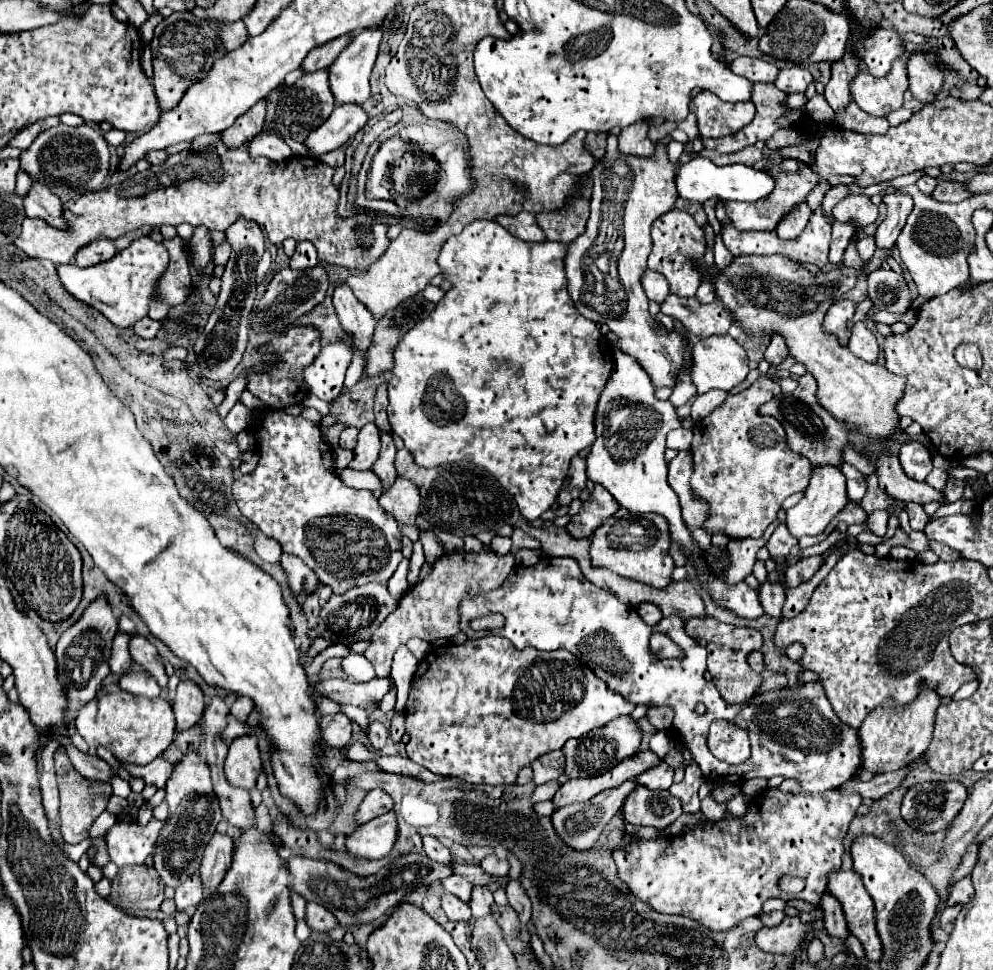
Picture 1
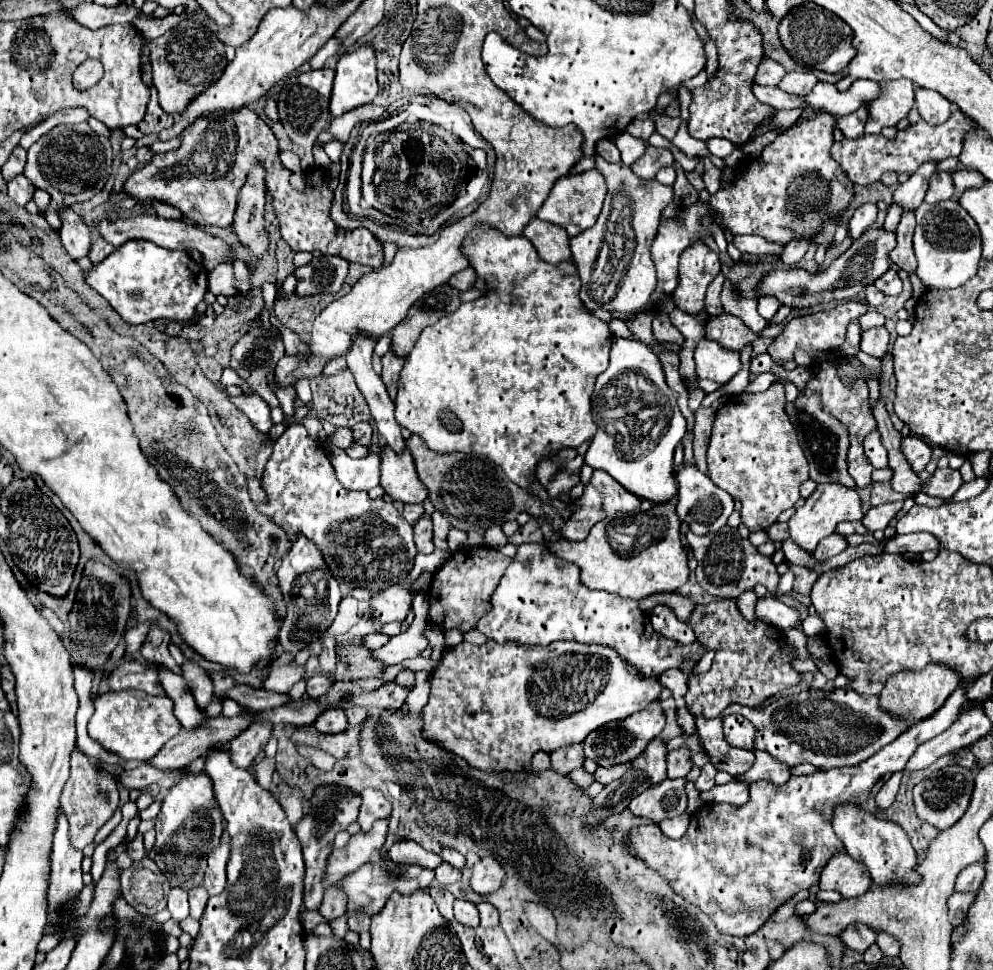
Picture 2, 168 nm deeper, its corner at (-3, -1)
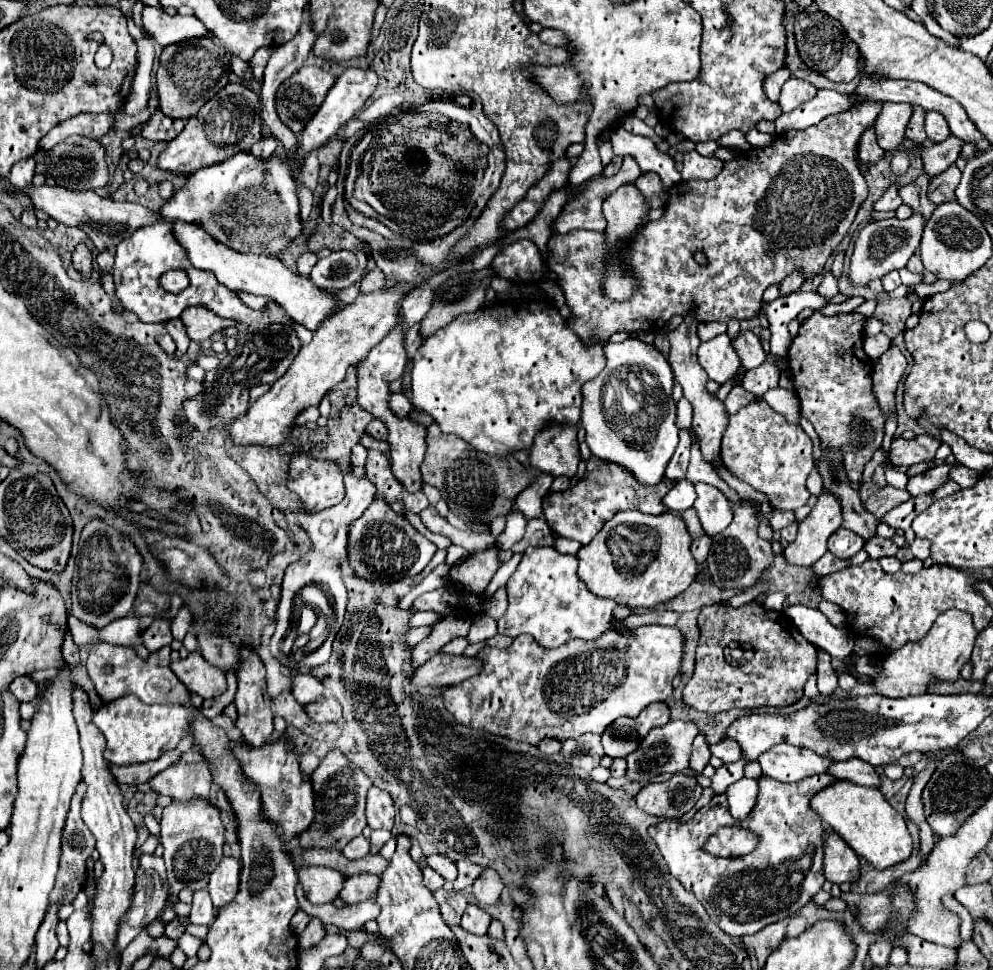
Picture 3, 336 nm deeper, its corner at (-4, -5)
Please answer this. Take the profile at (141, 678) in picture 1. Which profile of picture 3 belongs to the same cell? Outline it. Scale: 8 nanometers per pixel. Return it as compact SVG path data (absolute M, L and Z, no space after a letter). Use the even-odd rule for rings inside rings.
M97 644L87 660L87 672L91 682L95 684L97 694L105 700L117 700L125 694L135 694L145 704L189 704L187 688L175 678L169 668L169 652L171 648L165 646L155 654L149 654L147 660L141 660L137 652L129 646L111 646L111 644Z

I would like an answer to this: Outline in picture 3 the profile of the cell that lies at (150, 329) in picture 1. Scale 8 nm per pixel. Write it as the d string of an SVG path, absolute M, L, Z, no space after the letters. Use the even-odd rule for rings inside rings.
M177 318L177 320L171 320L171 322L165 322L165 328L167 328L167 332L171 334L171 338L173 338L175 344L177 344L177 354L185 354L191 340L189 340L189 336L187 336L187 332L185 332L183 322Z

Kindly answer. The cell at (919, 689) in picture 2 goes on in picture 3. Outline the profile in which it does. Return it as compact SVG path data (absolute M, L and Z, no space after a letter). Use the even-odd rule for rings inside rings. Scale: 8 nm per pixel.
M955 608L943 612L935 620L927 638L923 638L923 642L907 642L907 646L891 652L883 660L881 674L873 678L873 686L877 688L877 694L893 698L914 696L927 694L929 686L933 684L955 682L957 678L961 678L963 666L971 658L975 638L977 632L973 628L971 614Z

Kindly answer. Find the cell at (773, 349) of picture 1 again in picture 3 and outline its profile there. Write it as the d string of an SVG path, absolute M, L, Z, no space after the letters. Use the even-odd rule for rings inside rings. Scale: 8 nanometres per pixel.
M815 312L809 320L805 320L799 328L797 338L789 346L789 372L795 380L795 394L801 404L801 414L813 424L815 432L823 438L823 446L839 446L843 454L843 464L851 482L861 482L865 464L873 458L875 450L883 442L883 426L885 418L879 414L879 406L875 406L875 398L871 398L871 360L863 352L863 326L865 316L859 312L839 314L839 316L821 316Z

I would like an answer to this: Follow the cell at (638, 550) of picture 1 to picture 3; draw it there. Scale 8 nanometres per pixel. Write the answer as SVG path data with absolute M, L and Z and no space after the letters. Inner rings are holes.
M621 512L603 524L599 534L577 552L579 578L599 598L613 598L629 608L651 608L679 596L695 580L699 568L691 556L691 536L679 514L657 516Z

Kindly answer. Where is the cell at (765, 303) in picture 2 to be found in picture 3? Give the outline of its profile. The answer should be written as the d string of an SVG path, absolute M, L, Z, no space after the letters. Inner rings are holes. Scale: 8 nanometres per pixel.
M793 292L789 296L779 296L771 302L761 302L761 312L769 322L771 352L777 356L787 356L787 348L791 344L787 324L803 308L817 310L821 306L827 306L827 299L821 298L817 292Z

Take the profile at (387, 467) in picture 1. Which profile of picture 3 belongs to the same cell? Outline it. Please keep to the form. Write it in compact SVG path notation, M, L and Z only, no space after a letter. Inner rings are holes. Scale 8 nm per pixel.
M397 392L397 394L389 396L389 408L397 418L407 418L409 412L411 412L411 402L407 400L405 394Z

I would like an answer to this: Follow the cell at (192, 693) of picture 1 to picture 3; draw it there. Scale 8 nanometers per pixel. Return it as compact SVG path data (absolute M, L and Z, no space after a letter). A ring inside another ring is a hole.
M191 652L185 660L171 662L171 670L187 690L193 690L201 698L219 698L227 688L225 674L219 674L215 666L207 666L199 652Z

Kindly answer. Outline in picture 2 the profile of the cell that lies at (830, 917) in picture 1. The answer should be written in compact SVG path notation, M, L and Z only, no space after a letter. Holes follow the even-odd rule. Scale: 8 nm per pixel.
M854 924L842 932L842 940L846 942L848 948L864 954L876 942L876 930L870 930L868 926L862 924Z

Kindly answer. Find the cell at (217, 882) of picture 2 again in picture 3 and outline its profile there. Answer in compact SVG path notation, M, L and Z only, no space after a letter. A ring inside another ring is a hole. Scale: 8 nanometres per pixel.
M223 856L219 866L211 872L207 884L215 908L221 908L235 898L237 884L239 884L239 860L233 856Z

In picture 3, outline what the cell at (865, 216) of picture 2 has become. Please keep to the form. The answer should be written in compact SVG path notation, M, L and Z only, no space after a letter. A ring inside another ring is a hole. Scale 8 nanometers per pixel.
M891 186L875 204L873 204L873 210L875 212L885 212L885 210L897 210L901 206L901 196L897 192L895 186Z

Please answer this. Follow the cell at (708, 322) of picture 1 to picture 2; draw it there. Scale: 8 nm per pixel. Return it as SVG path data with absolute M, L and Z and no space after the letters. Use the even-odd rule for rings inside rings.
M720 314L712 316L706 324L706 338L718 342L724 348L740 352L744 346L756 340L756 334L750 328L746 328L746 324L740 318L732 314Z

